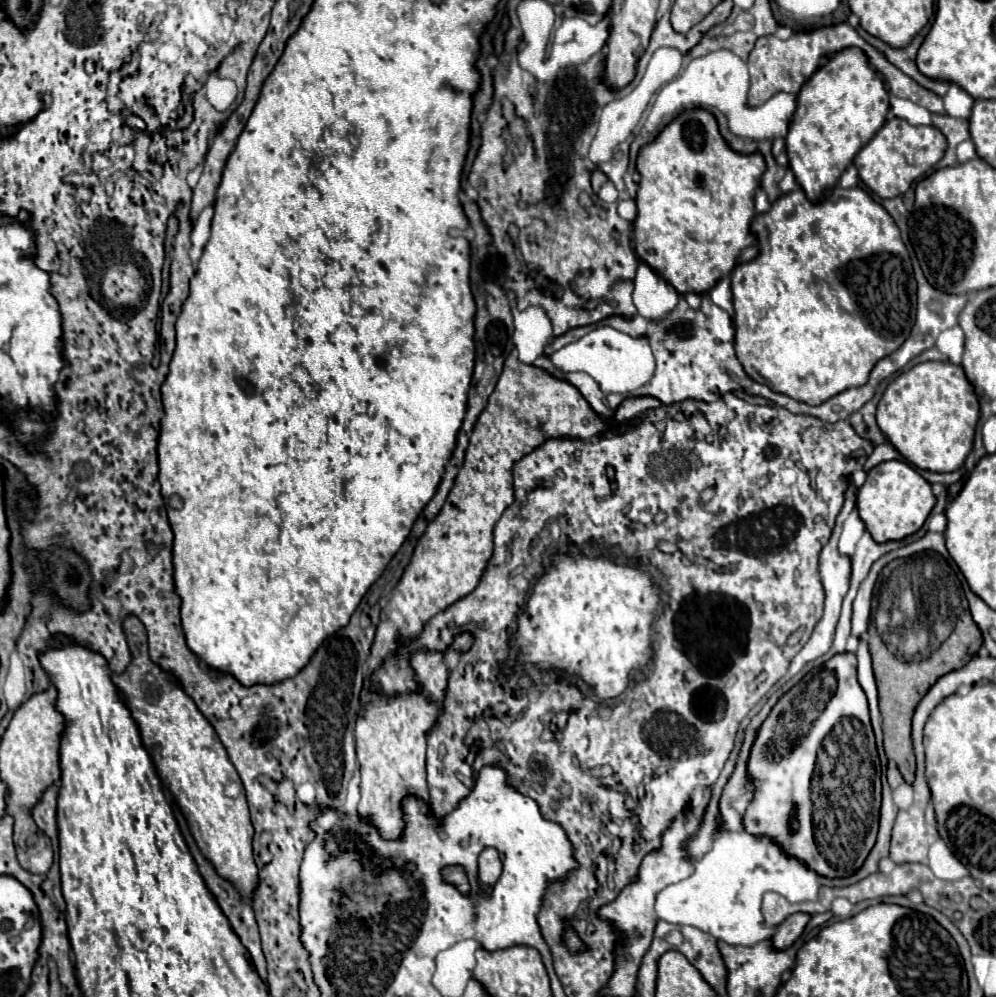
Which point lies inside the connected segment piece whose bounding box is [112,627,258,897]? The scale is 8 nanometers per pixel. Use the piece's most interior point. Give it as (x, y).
(190, 760)

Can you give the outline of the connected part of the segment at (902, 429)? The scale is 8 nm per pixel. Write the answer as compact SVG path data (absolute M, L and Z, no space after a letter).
M928 361L900 373L878 403L878 425L902 457L918 469L956 471L972 451L980 405L972 383L960 365Z

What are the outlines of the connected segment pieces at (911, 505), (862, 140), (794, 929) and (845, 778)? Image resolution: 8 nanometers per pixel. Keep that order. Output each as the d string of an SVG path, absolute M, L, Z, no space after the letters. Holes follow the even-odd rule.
M884 461L868 471L866 483L858 489L858 513L874 541L898 541L916 533L930 515L936 497L924 477L906 461Z
M856 47L834 53L828 63L802 85L798 107L786 135L786 153L798 185L812 203L830 197L844 169L884 125L888 107L890 101L882 77L872 69L866 53Z
M794 913L790 915L782 925L778 925L774 937L772 937L772 943L776 949L788 949L804 931L806 923L810 921L810 915L808 913Z
M838 653L828 659L822 667L810 671L794 689L790 689L770 711L768 721L760 727L758 737L754 741L748 773L752 779L760 779L762 785L756 789L754 799L750 801L744 813L744 827L752 835L766 835L774 839L784 853L800 859L810 869L824 877L846 877L858 871L868 857L870 849L876 843L878 833L878 817L880 817L880 759L874 747L874 733L870 727L868 703L862 687L856 681L856 655L854 653ZM818 715L828 721L824 725L812 725ZM850 721L852 725L842 725L846 731L846 745L840 747L850 749L850 753L840 755L844 769L836 771L828 777L814 777L818 765L818 749L826 735L836 727L836 723Z

